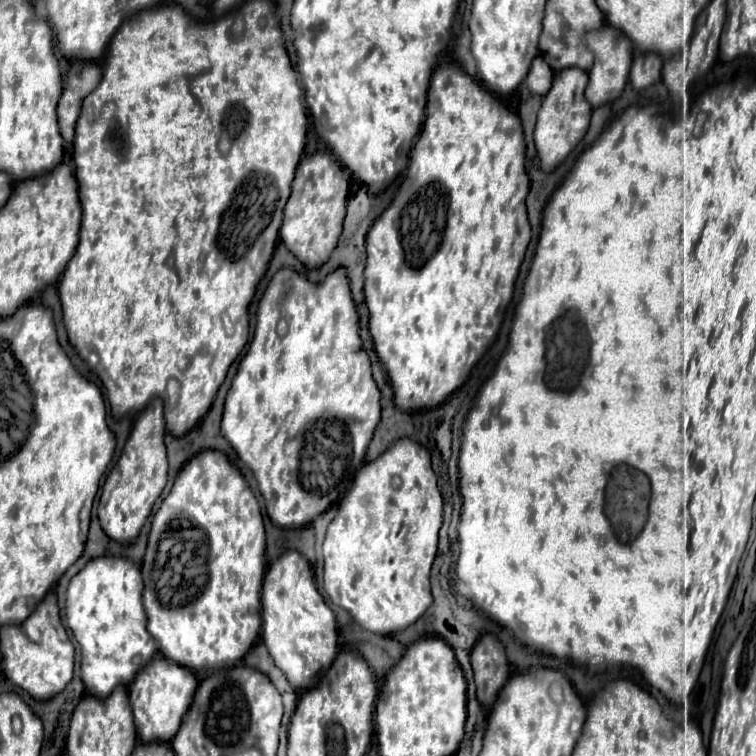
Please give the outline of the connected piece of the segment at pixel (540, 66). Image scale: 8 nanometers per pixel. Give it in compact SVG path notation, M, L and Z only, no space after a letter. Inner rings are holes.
M537 56L531 64L531 72L527 74L527 88L533 92L533 94L547 94L549 88L551 88L551 80L553 80L553 70L547 66L547 62Z

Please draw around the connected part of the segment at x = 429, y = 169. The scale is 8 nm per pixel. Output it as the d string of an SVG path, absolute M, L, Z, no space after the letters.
M447 62L435 68L429 84L427 94L427 108L425 108L425 122L417 136L417 142L409 154L407 174L389 204L389 208L375 220L371 232L367 232L367 268L365 268L365 304L369 310L369 328L373 336L375 350L387 368L395 404L401 410L419 410L419 408L433 408L445 402L469 376L475 362L483 356L483 352L493 344L497 330L503 320L503 310L513 296L513 284L523 262L523 254L527 242L531 238L531 226L527 220L525 210L525 196L529 192L529 176L525 172L525 142L523 142L523 128L519 116L515 116L497 96L485 92L467 72L463 72L459 62Z

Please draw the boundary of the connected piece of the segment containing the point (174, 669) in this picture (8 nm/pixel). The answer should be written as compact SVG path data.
M157 654L155 660L151 660L151 664L147 664L147 668L139 672L139 676L135 676L131 688L127 688L139 738L143 742L169 742L179 730L183 714L189 710L197 684L199 680L193 672L187 672L187 668L179 668L179 664L171 664L171 660L163 660L163 656Z

